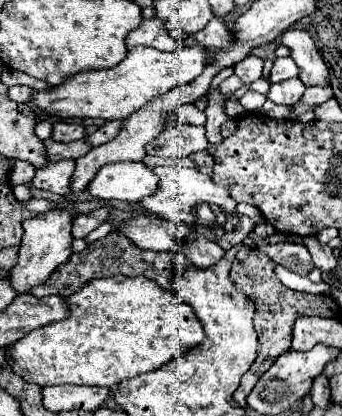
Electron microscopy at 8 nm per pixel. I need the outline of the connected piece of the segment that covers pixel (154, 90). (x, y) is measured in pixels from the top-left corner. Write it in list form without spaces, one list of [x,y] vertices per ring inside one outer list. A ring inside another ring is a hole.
[[[136,46],[130,48],[126,58],[114,68],[78,72],[76,76],[72,76],[60,86],[54,86],[52,90],[36,90],[36,94],[32,94],[32,100],[44,114],[56,114],[60,118],[126,118],[152,102],[156,96],[162,96],[174,86],[188,84],[198,78],[206,64],[208,50],[202,46],[190,46],[178,52],[160,52],[148,46]]]

